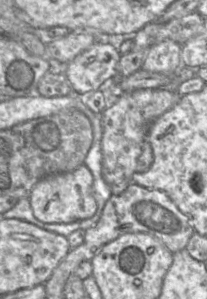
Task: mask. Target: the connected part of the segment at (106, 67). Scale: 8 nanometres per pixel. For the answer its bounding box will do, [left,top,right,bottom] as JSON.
[63,36,121,95]

